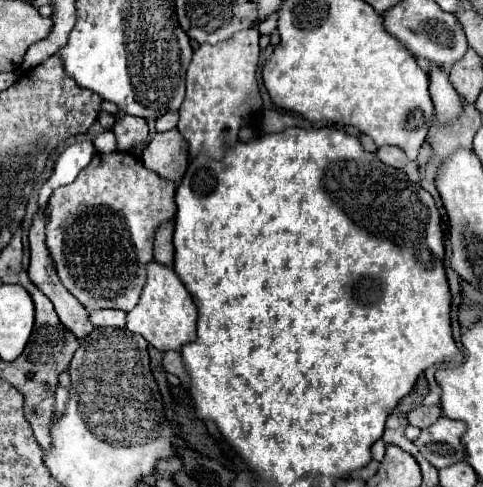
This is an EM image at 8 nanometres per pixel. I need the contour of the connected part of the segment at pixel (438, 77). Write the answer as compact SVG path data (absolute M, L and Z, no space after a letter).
M432 65L428 75L430 75L430 97L436 109L436 117L440 121L456 119L462 111L462 101L456 89L450 85L448 71L442 69L440 65Z

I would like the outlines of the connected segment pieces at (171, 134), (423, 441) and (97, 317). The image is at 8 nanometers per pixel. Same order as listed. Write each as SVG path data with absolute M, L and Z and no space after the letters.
M172 129L166 133L156 133L152 141L144 147L140 159L146 169L158 173L162 179L180 185L188 169L186 151L188 151L186 139L178 133L178 129Z
M440 417L434 425L422 429L414 445L428 459L430 465L434 465L436 469L442 469L464 459L464 447L460 443L460 437L464 431L466 431L466 425L462 421Z
M98 309L98 311L88 311L88 317L90 317L90 323L94 327L104 327L104 325L124 327L126 313L114 311L114 309Z

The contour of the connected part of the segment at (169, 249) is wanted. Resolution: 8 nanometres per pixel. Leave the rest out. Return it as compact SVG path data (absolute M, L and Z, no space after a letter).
M170 219L158 227L156 237L154 237L154 257L158 263L172 265L172 261L174 261L172 235L174 235L174 221Z

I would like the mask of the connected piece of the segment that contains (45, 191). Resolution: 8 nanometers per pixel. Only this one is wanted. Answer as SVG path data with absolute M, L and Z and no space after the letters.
M78 141L78 143L68 145L58 155L50 179L38 191L38 207L46 205L46 201L54 189L72 183L76 179L76 175L90 163L92 157L94 157L94 145L90 141Z

